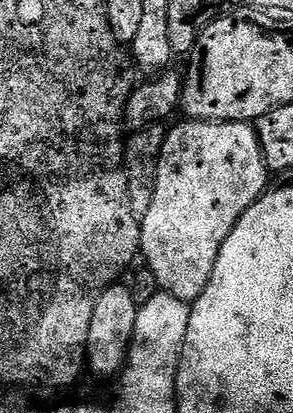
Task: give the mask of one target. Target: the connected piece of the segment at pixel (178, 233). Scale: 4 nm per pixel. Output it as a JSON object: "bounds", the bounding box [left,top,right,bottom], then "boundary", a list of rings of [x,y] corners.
{"bounds":[140,119,268,302],"boundary":[[[183,119],[183,124],[178,124],[173,129],[167,131],[166,141],[162,147],[162,153],[158,159],[158,173],[156,174],[156,192],[152,194],[152,206],[148,206],[148,210],[141,213],[140,223],[142,226],[142,246],[140,256],[145,267],[152,270],[152,274],[156,274],[156,282],[159,289],[168,294],[172,294],[172,298],[180,298],[181,300],[192,302],[196,298],[200,298],[200,294],[204,294],[204,286],[208,286],[208,282],[212,278],[212,270],[216,266],[216,258],[220,254],[220,250],[224,246],[224,242],[228,238],[228,234],[232,234],[232,230],[236,226],[236,222],[240,222],[240,218],[244,214],[244,210],[248,210],[248,206],[252,206],[252,202],[256,202],[261,198],[263,192],[268,187],[268,169],[266,160],[262,157],[262,143],[258,141],[258,130],[253,123],[245,120],[191,120]]]}

